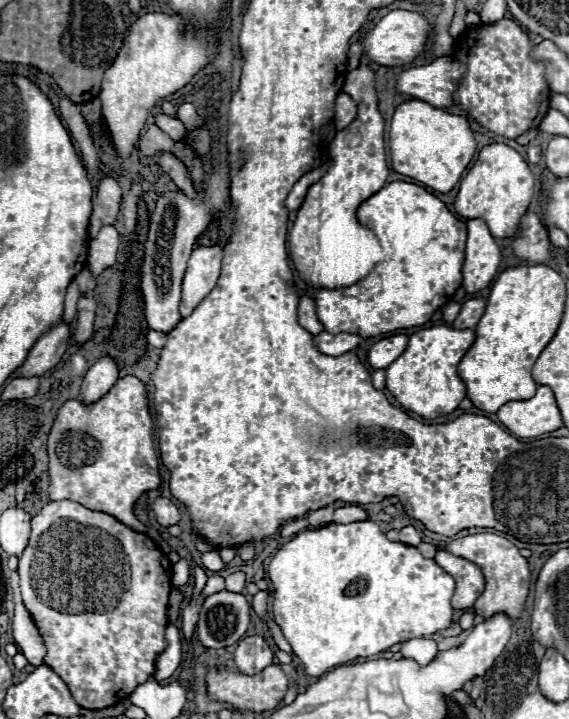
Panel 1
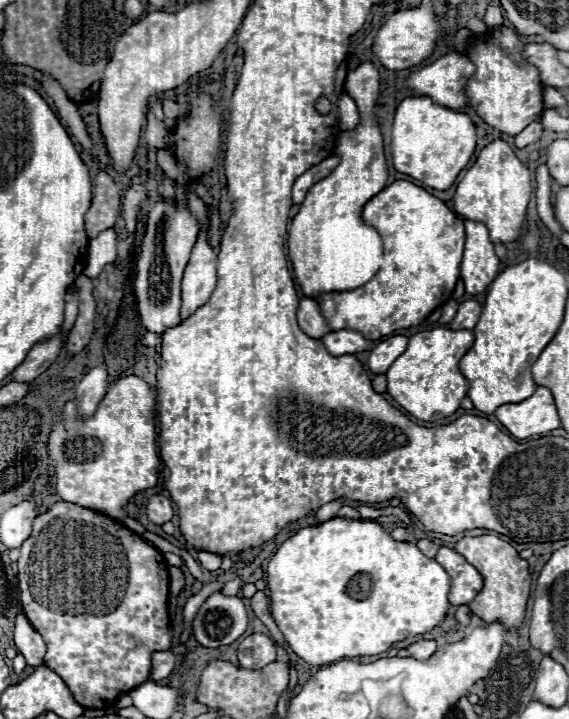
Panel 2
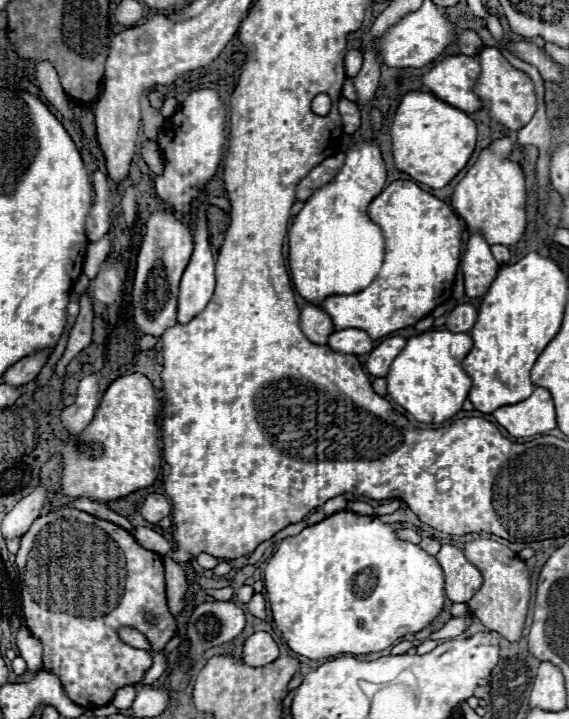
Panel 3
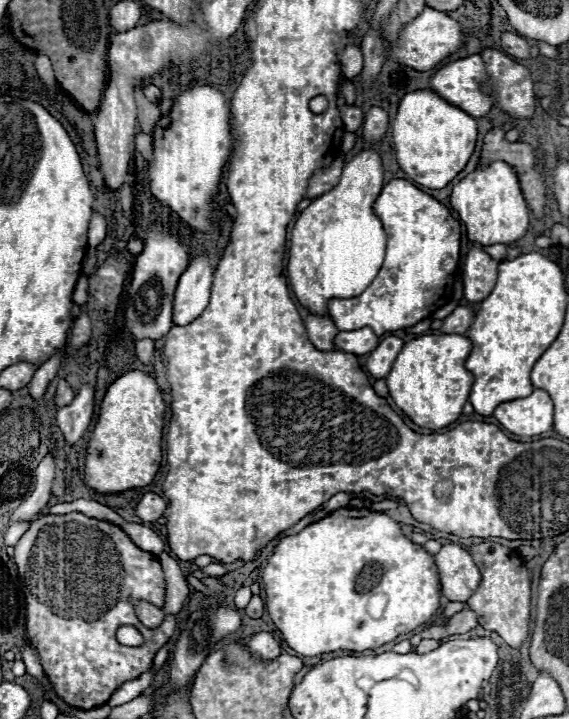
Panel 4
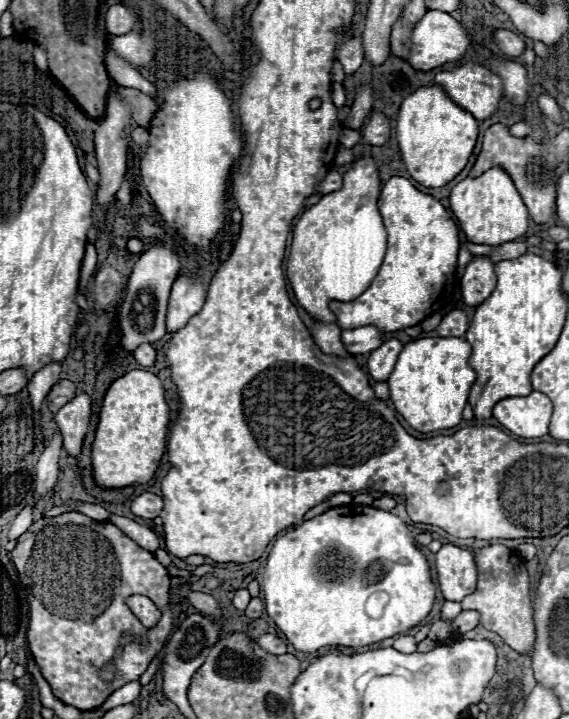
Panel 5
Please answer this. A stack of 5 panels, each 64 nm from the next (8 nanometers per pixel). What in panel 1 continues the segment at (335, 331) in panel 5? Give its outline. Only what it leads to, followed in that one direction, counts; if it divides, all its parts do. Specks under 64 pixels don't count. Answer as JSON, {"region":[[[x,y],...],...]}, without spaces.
{"region":[[[302,296],[298,302],[298,322],[302,328],[306,328],[310,334],[320,334],[324,332],[322,322],[316,316],[316,304],[312,298]]]}

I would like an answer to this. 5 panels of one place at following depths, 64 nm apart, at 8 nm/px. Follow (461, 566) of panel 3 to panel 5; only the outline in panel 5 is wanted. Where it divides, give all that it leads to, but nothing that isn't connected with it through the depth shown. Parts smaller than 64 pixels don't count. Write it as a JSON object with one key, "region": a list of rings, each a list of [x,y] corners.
{"region":[[[444,544],[436,552],[434,562],[438,570],[438,584],[446,600],[462,602],[476,590],[478,570],[472,552],[454,544]]]}

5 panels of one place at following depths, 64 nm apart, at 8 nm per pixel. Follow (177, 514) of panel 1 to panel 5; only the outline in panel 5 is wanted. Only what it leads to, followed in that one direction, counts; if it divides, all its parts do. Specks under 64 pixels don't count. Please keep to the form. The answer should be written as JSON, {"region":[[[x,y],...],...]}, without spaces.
{"region":[[[144,492],[140,494],[134,502],[132,502],[132,512],[140,518],[146,518],[146,520],[154,520],[160,512],[162,512],[162,498],[156,496],[156,494],[150,494],[150,492]]]}

